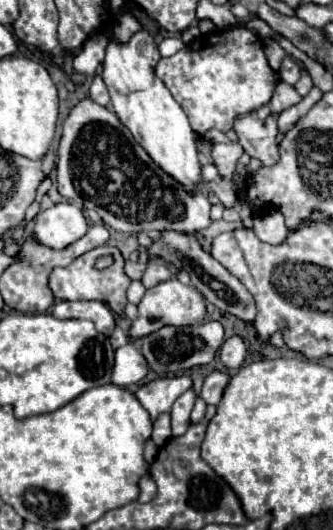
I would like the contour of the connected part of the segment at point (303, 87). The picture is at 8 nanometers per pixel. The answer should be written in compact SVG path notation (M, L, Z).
M303 69L301 71L301 77L299 77L299 81L293 85L295 87L295 91L301 95L301 97L305 97L307 93L309 93L309 89L313 87L313 83L311 83L311 77L309 77L309 73Z

